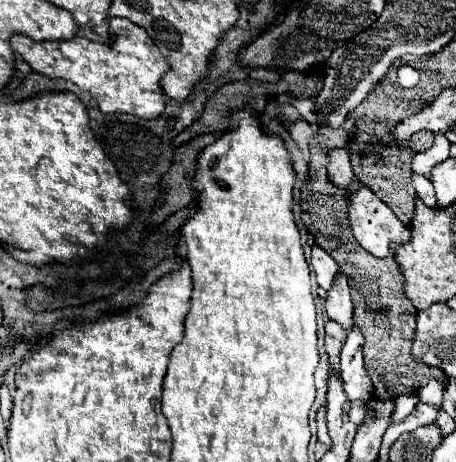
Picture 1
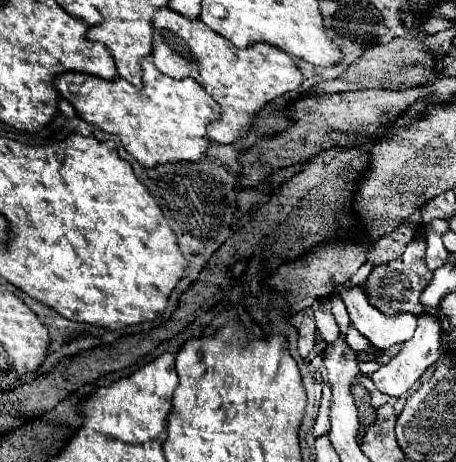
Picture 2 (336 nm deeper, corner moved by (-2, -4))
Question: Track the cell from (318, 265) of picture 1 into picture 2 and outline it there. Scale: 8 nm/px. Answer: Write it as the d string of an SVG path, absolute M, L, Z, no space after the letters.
M350 287L340 293L354 327L364 335L374 347L390 349L396 343L404 343L414 335L416 317L410 313L386 317L378 309L374 309L360 287Z

